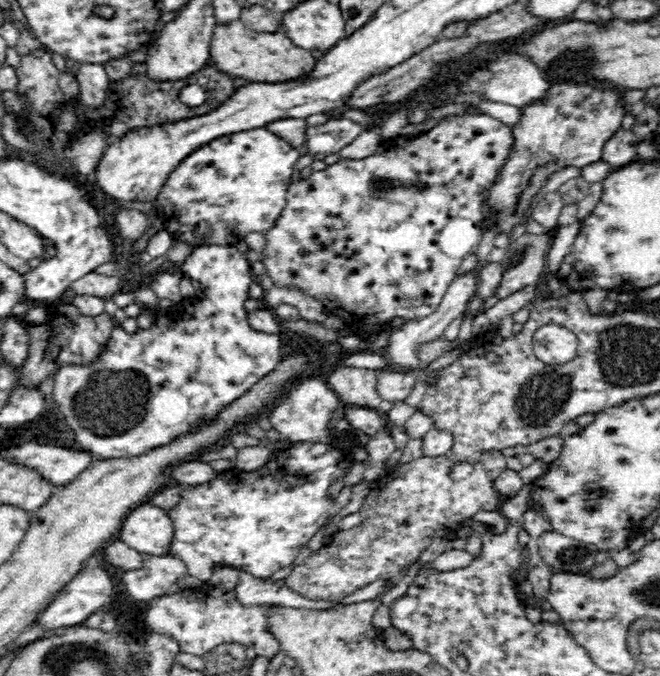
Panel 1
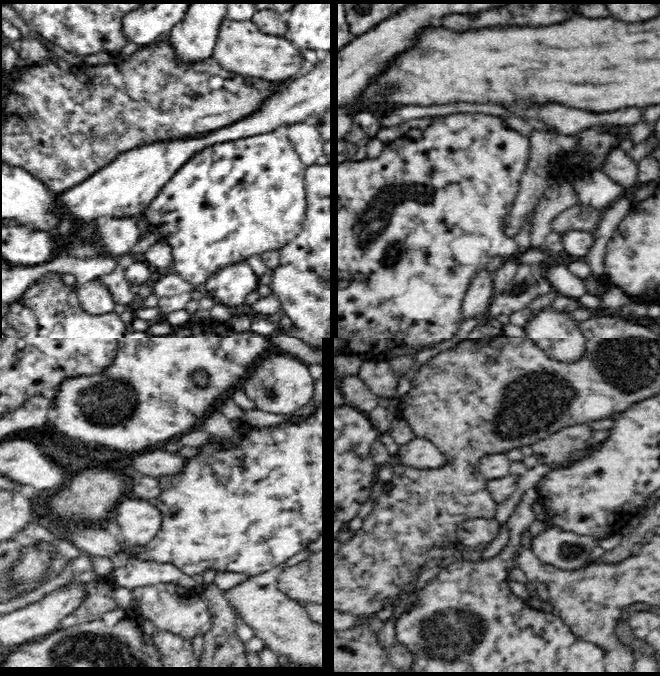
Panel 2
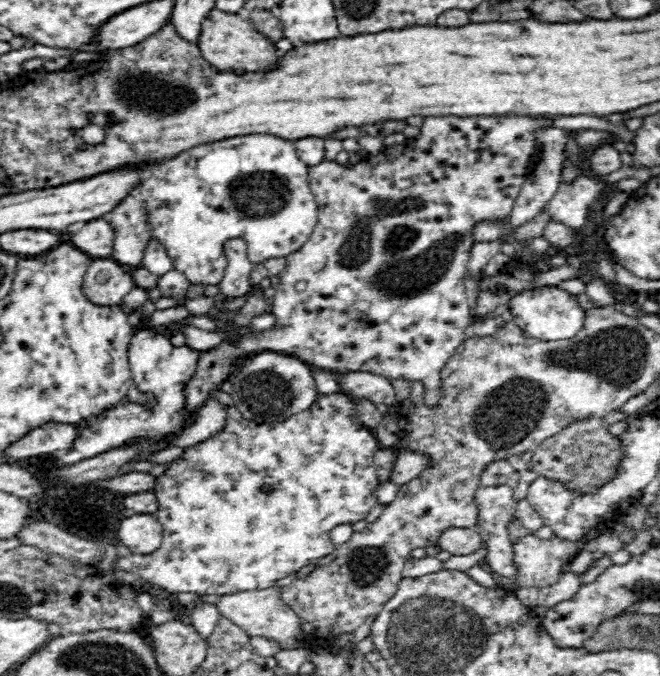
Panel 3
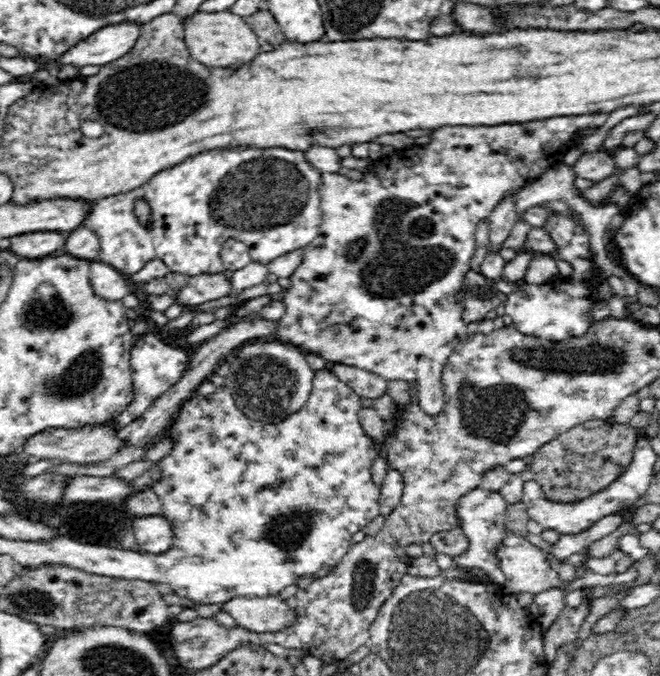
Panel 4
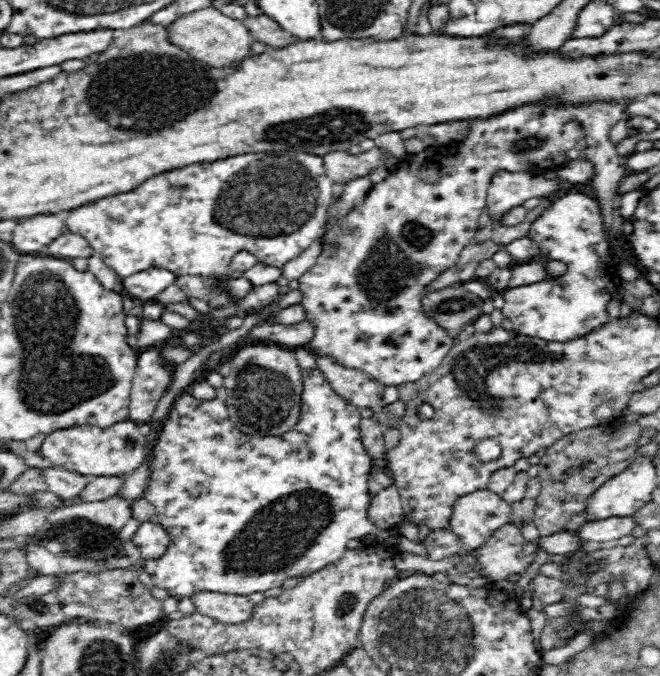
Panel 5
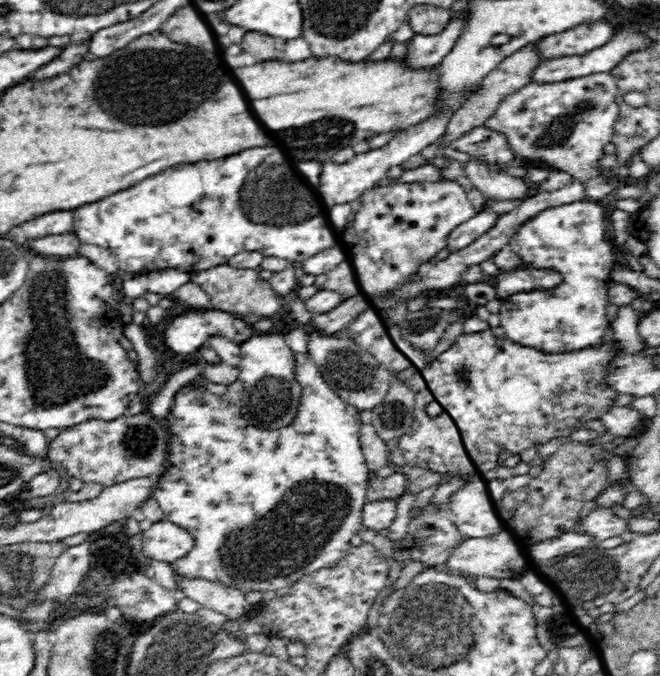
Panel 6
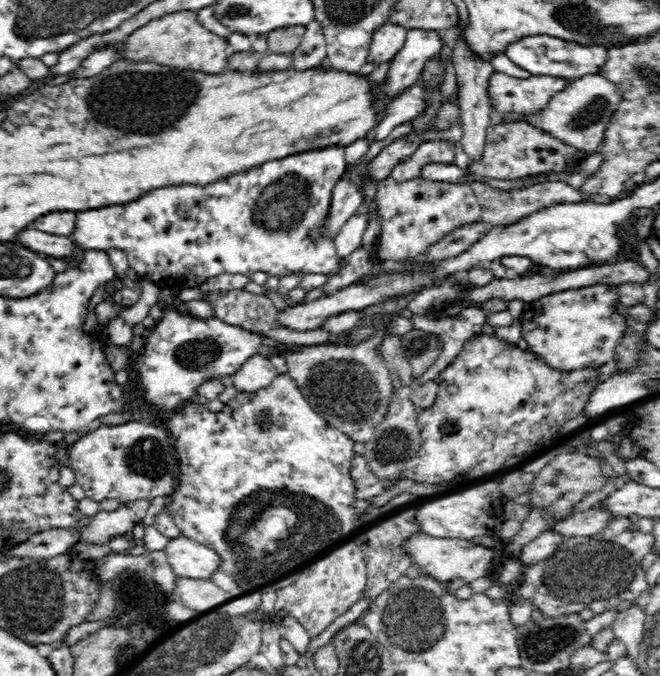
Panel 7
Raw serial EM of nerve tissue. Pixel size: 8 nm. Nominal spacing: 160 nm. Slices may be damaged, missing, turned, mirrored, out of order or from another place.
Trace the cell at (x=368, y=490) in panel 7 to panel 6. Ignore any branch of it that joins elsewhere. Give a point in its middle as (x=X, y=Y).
(x=375, y=451)

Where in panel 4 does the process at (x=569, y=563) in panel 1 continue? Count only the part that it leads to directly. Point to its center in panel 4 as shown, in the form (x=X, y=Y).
(x=526, y=566)

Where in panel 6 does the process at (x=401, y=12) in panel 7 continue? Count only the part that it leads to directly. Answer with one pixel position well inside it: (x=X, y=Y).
(x=428, y=20)

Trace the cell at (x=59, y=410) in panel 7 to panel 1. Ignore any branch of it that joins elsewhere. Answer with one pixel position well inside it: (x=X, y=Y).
(x=60, y=337)

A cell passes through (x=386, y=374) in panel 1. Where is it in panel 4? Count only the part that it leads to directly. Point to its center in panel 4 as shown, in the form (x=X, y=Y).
(x=366, y=385)

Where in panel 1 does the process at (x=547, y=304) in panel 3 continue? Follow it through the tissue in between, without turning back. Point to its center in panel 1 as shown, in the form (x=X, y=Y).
(x=553, y=344)

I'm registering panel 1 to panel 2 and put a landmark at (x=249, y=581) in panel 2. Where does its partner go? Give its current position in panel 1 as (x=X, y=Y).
(x=259, y=588)

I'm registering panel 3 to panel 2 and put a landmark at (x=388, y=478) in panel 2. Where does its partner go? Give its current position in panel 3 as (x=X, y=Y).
(x=388, y=482)

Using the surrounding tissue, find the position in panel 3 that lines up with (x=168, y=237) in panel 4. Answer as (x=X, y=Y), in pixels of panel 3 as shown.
(x=171, y=237)

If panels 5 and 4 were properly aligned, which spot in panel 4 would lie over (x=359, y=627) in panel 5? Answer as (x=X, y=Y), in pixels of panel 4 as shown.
(x=368, y=629)

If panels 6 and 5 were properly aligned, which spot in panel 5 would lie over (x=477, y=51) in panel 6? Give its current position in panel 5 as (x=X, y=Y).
(x=483, y=47)

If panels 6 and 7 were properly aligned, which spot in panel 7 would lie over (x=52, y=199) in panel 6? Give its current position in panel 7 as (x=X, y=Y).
(x=56, y=203)

